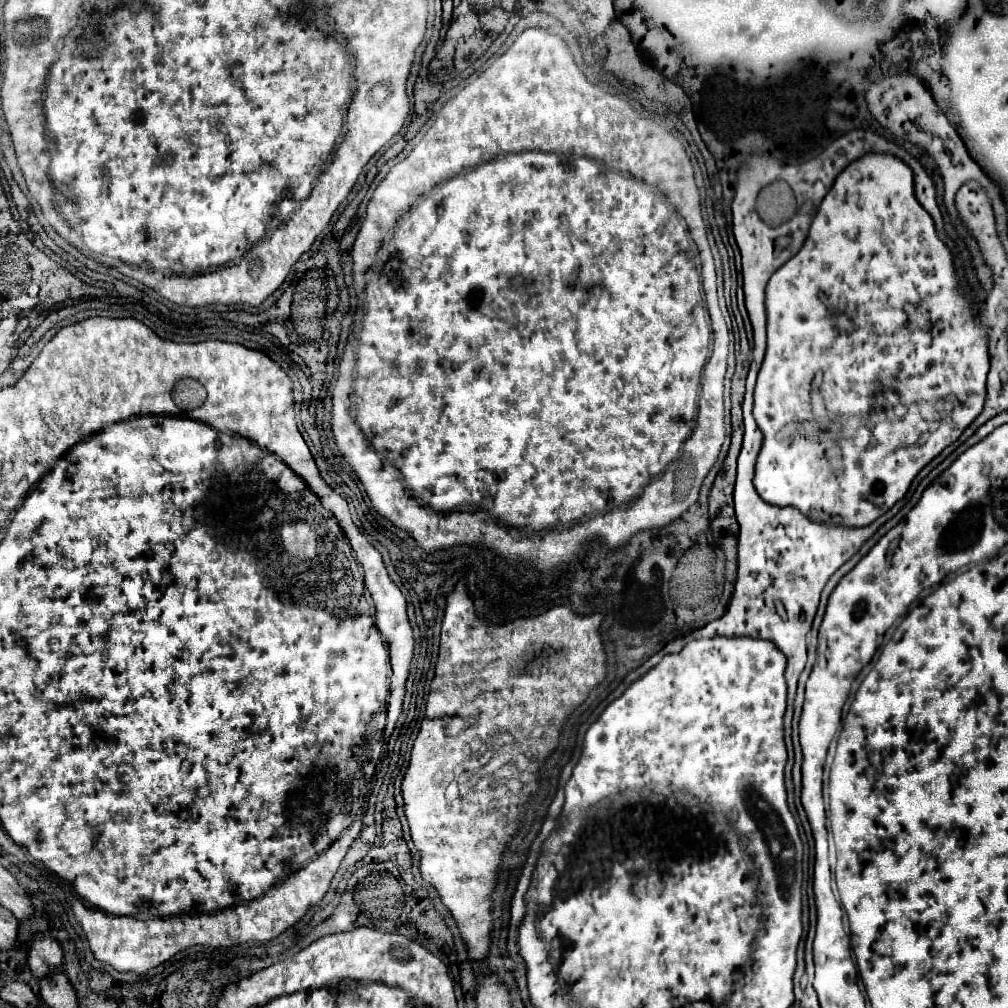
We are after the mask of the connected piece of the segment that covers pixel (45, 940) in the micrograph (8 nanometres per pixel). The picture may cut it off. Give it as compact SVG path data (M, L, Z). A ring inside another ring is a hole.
M51 935L35 937L33 943L29 945L27 963L35 977L47 975L47 971L51 971L51 967L61 965L61 961L63 961L63 951Z

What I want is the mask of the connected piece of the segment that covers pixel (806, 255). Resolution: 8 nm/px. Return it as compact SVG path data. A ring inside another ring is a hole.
M873 151L865 153L855 163L849 163L839 173L831 191L821 201L819 211L811 223L809 235L807 235L803 247L799 249L799 253L795 257L791 257L783 267L779 267L771 275L771 279L767 283L767 291L765 291L765 307L767 348L761 371L757 375L755 393L753 393L755 395L753 417L757 421L757 427L763 433L763 447L757 455L755 475L753 475L755 491L769 505L797 507L807 519L817 521L821 525L831 525L831 527L833 525L835 527L871 525L877 517L881 517L885 511L889 511L899 499L903 499L903 495L907 493L907 489L911 485L911 479L915 479L915 475L931 459L935 459L947 445L955 443L959 439L959 435L979 417L979 413L983 411L983 405L985 405L985 397L987 397L985 381L987 381L987 373L989 373L989 365L991 365L987 329L981 325L981 321L977 317L973 317L971 303L967 301L965 293L959 287L951 249L941 241L941 237L935 231L935 223L933 223L931 215L921 207L921 203L915 197L911 167L891 153L873 153ZM821 291L827 295L827 301L831 307L841 307L841 315L845 315L853 321L853 325L855 325L853 333L835 331L835 321L819 299ZM905 305L923 307L925 311L929 311L935 325L929 325L927 331L911 329ZM803 341L807 341L809 345L803 347ZM819 369L823 371L821 385L819 385ZM921 399L929 401L929 405L933 405L933 415L921 413L921 409L919 409Z

